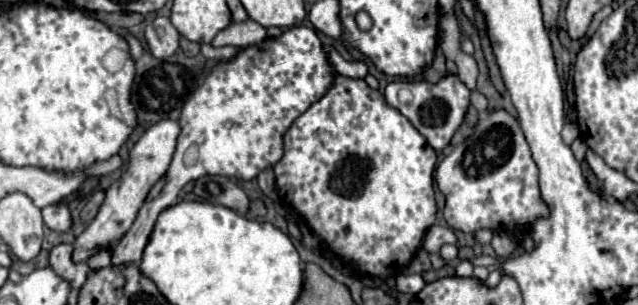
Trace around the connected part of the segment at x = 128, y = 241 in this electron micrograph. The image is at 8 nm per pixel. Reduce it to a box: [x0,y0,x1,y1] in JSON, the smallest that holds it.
[111,27,333,265]

